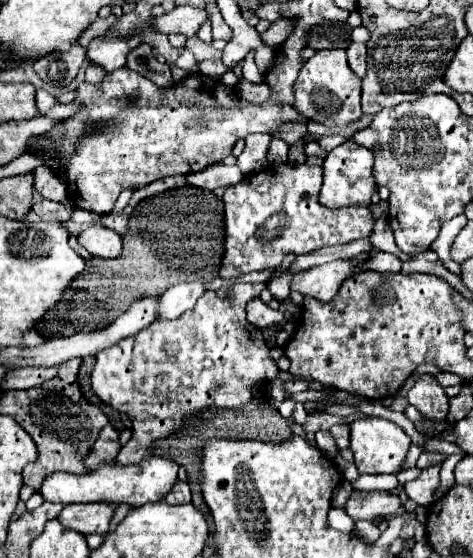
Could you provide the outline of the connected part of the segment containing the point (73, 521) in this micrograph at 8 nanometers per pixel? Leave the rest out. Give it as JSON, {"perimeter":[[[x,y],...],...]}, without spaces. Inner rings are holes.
{"perimeter":[[[67,504],[57,520],[83,536],[89,534],[107,534],[109,520],[115,512],[113,504]]]}

